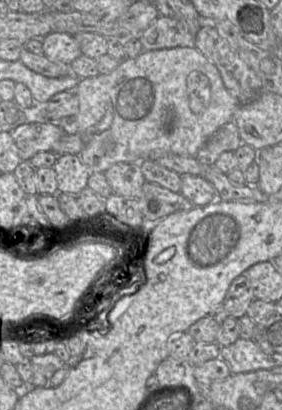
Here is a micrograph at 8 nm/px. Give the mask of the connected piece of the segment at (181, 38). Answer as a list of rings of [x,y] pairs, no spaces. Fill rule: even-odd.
[[[159,16],[140,35],[143,50],[152,51],[193,46],[193,35],[187,24],[174,18]]]

